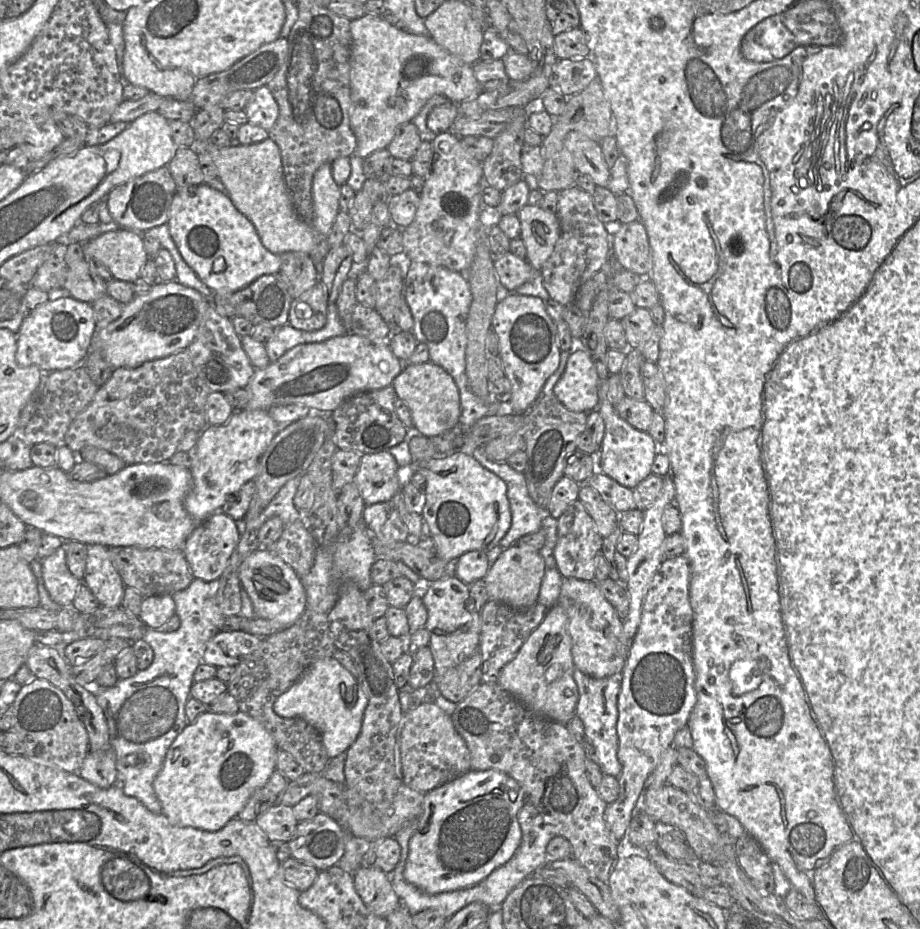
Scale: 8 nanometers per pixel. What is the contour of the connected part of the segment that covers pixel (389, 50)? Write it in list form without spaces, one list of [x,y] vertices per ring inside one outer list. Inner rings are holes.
[[[365,14],[351,20],[350,124],[357,146],[355,155],[367,158],[392,141],[396,128],[412,119],[434,95],[442,95],[459,104],[472,100],[482,93],[482,87],[474,75],[474,64],[465,63],[438,45],[429,35],[414,35],[390,23],[383,16]]]

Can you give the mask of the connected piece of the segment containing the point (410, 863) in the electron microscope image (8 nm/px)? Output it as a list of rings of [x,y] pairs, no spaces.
[[[469,770],[425,793],[417,829],[409,840],[405,880],[428,894],[482,882],[517,852],[522,841],[518,814],[525,803],[520,784],[497,770]]]

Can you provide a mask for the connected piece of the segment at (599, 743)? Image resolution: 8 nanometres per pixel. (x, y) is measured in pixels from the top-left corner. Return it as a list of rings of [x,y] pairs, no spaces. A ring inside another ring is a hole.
[[[575,668],[573,678],[578,688],[575,714],[583,722],[586,736],[592,744],[592,760],[599,765],[604,775],[618,778],[621,773],[617,738],[618,695],[621,687],[621,674],[595,679]]]

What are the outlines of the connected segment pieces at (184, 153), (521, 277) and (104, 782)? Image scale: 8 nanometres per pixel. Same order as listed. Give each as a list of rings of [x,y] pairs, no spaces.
[[[177,147],[167,166],[176,183],[177,190],[204,183],[199,153],[194,147]]]
[[[510,251],[494,258],[494,268],[500,284],[509,292],[529,281],[534,275],[533,267]]]
[[[112,746],[89,751],[77,773],[86,781],[101,788],[118,784],[116,754]]]

